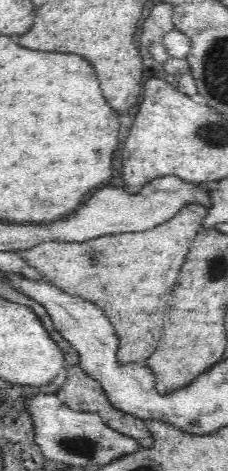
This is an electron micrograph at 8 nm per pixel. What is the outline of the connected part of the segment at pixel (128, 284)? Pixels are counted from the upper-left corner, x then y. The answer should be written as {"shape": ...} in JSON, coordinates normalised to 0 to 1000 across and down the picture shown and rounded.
{"shape":[[[833,431],[807,435],[772,459],[737,465],[737,471],[719,471],[719,476],[702,476],[702,480],[684,480],[671,488],[632,488],[632,493],[583,493],[583,495],[518,495],[518,497],[469,497],[430,505],[399,505],[395,510],[368,514],[189,514],[145,522],[140,527],[83,533],[88,544],[145,565],[158,573],[175,575],[175,582],[193,584],[197,597],[232,603],[237,607],[254,607],[263,616],[272,616],[289,624],[307,624],[316,628],[342,628],[364,633],[368,637],[386,637],[421,645],[421,650],[439,650],[447,658],[456,658],[456,667],[474,671],[474,679],[491,684],[491,692],[518,711],[518,720],[526,720],[526,730],[518,730],[518,741],[509,747],[509,760],[526,773],[561,773],[575,769],[610,771],[640,775],[649,756],[684,743],[684,735],[693,735],[693,722],[702,722],[702,709],[711,709],[711,662],[728,658],[728,628],[746,628],[746,620],[754,620],[754,611],[763,611],[763,603],[772,603],[772,594],[781,594],[781,577],[789,577],[789,569],[807,561],[816,552],[829,527],[851,516],[864,505],[864,499],[886,488],[886,476],[895,463],[912,454],[912,439],[904,435]]]}

